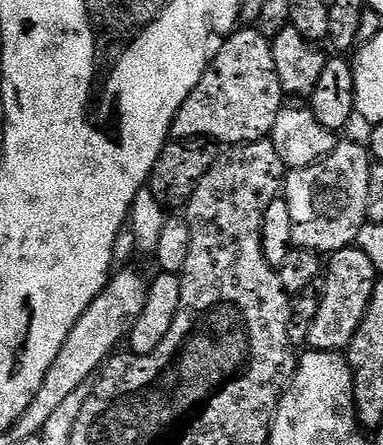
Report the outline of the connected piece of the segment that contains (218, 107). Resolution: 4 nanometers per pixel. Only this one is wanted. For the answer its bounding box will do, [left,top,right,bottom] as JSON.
[171,28,286,144]

